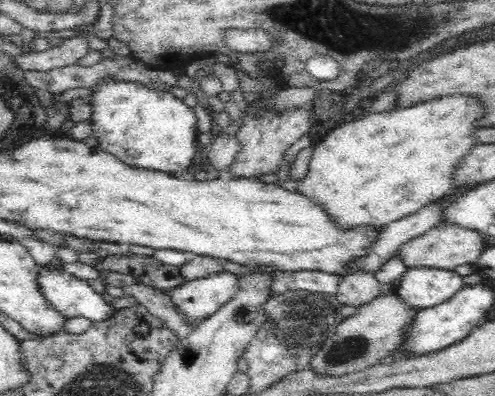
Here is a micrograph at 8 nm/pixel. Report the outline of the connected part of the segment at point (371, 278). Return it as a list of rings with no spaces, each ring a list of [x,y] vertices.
[[[367,271],[341,278],[336,294],[340,304],[356,307],[357,309],[380,296],[380,282],[375,278],[374,273]]]

